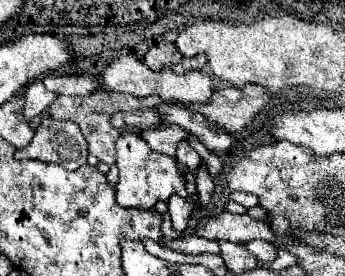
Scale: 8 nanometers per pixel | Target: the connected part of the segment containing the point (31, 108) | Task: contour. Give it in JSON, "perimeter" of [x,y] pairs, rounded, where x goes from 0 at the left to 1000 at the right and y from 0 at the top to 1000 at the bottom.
{"perimeter":[[[104,286],[81,308],[81,330],[75,330],[75,395],[70,395],[70,424],[75,438],[87,438],[99,417],[122,409],[139,395],[139,380],[151,380],[151,366],[162,359],[168,344],[139,330],[122,301],[122,286]]]}

